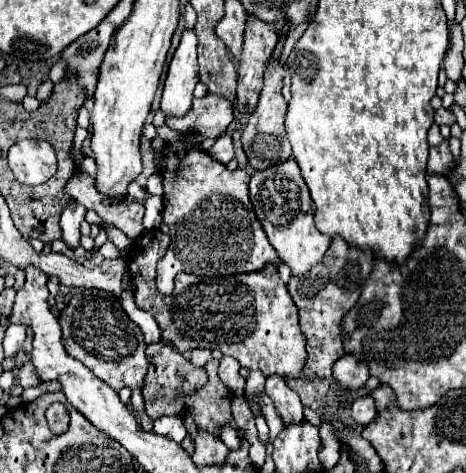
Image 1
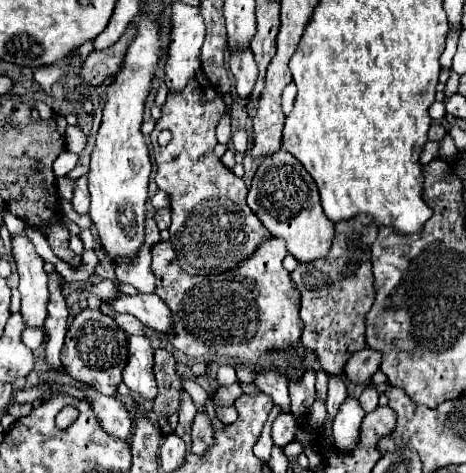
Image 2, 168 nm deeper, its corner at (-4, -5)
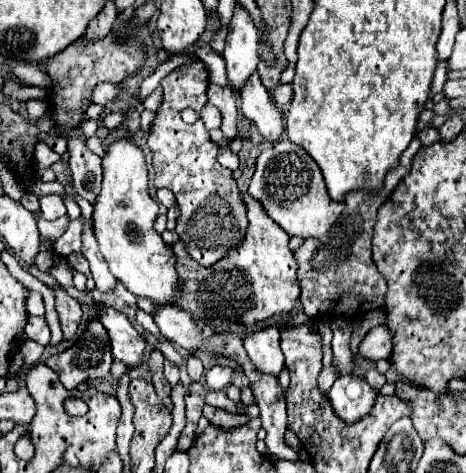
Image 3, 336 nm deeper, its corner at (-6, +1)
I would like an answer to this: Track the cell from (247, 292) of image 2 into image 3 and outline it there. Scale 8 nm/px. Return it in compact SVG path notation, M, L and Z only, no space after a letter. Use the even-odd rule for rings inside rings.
M249 193L243 195L243 201L247 207L249 227L239 249L233 249L211 267L199 265L187 249L183 249L181 241L171 245L171 249L177 255L177 271L183 279L181 297L177 301L179 307L189 311L195 321L213 321L215 317L229 321L235 319L243 323L245 329L253 331L255 321L263 321L279 313L291 313L301 291L297 281L297 261L289 249L289 233L275 225L275 221L267 217L263 205L259 205L259 201L255 201Z

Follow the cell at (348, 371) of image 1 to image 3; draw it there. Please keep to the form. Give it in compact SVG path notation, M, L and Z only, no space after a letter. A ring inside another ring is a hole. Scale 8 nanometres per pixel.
M385 325L373 327L365 335L365 339L359 347L359 355L363 359L373 361L373 363L379 361L379 359L389 359L391 351L393 351L393 337L391 337L391 331Z

